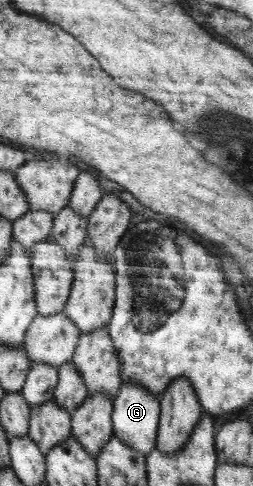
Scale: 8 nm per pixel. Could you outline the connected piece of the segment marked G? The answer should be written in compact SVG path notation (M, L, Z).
M126 384L122 386L119 395L114 398L114 436L124 440L124 444L143 453L145 457L158 447L161 417L162 402L158 396L150 394L142 385Z

